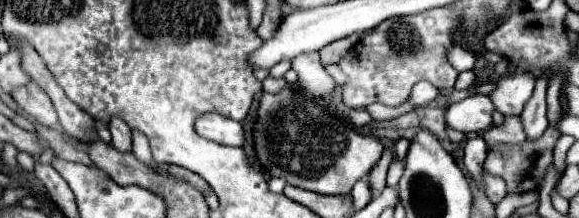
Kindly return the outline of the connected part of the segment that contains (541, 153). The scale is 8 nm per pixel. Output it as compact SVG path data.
M551 75L549 79L549 89L547 89L547 117L549 117L549 127L543 133L541 139L537 141L525 141L521 145L497 145L495 149L489 149L487 159L483 163L483 169L487 173L499 175L507 181L509 193L525 193L525 191L535 191L543 177L547 167L553 161L553 147L559 139L559 131L557 131L557 121L563 117L563 109L561 109L561 87L563 87L563 77L561 75Z

